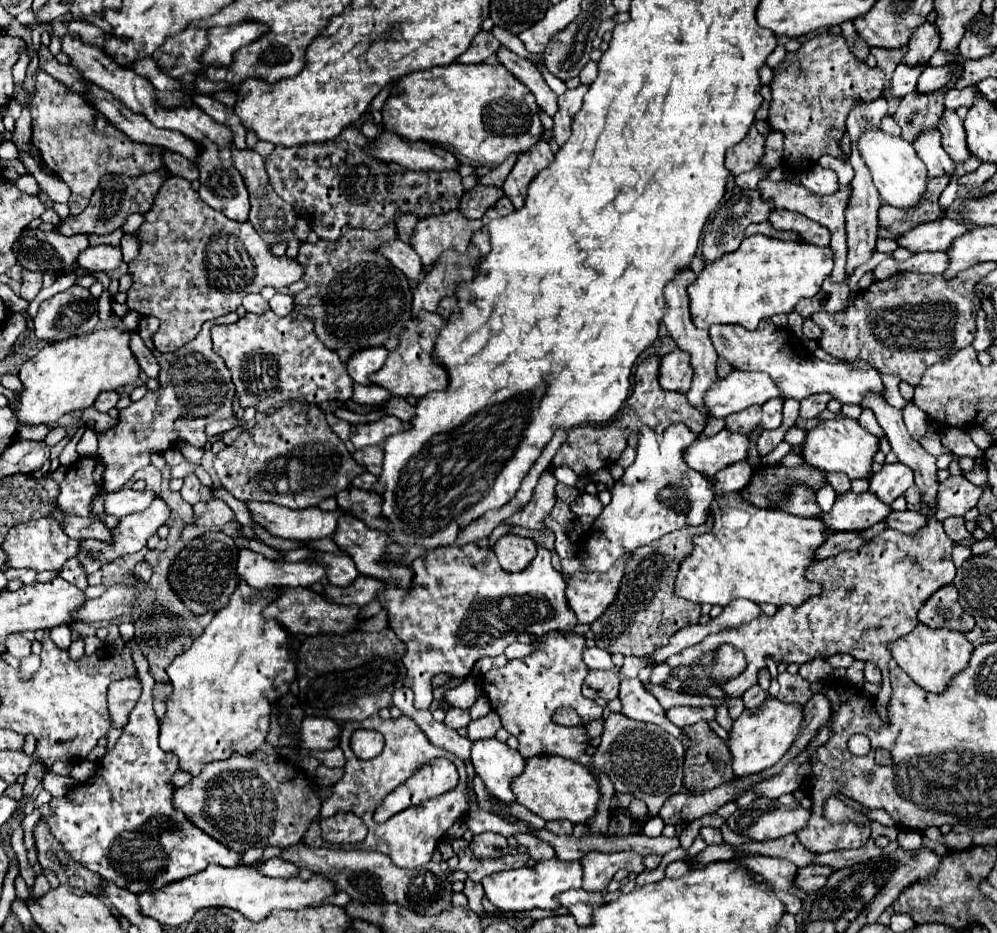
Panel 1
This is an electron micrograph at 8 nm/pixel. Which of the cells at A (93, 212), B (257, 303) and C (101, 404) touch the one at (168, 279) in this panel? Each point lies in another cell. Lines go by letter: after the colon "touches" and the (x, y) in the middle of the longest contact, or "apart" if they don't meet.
A: touches (156, 194)
B: touches (248, 293)
C: apart

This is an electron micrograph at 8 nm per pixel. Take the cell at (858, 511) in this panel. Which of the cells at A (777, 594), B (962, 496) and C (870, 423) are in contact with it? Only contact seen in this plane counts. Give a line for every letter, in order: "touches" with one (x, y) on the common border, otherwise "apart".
A: touches (823, 525)
B: apart
C: apart

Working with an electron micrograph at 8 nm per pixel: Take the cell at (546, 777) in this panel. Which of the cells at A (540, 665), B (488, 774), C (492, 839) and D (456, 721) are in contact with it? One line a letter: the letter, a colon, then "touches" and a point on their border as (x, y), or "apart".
A: touches (579, 764)
B: touches (512, 779)
C: apart
D: apart

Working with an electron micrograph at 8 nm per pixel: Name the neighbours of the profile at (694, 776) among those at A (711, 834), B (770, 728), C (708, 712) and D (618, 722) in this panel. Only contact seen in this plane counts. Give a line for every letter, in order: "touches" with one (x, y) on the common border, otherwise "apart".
A: apart
B: touches (730, 757)
C: touches (695, 723)
D: touches (682, 769)

